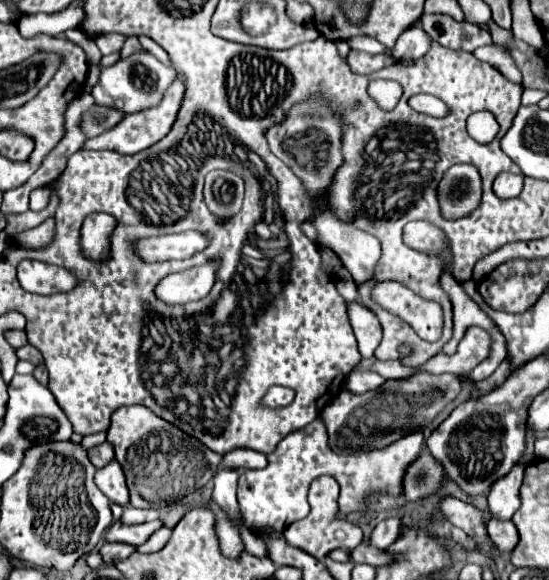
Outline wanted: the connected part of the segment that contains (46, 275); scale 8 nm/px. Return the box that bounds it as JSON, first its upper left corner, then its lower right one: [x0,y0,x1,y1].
[17,260,77,295]

